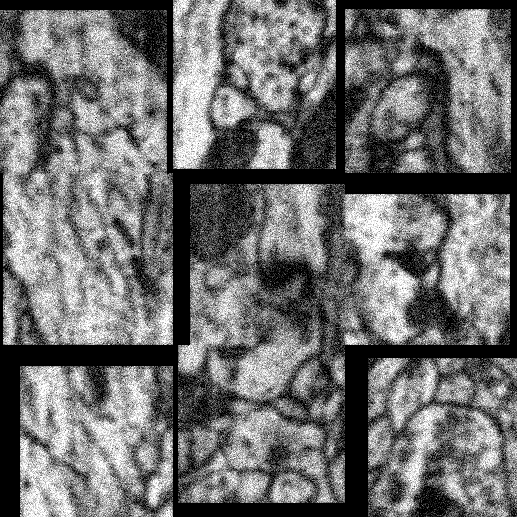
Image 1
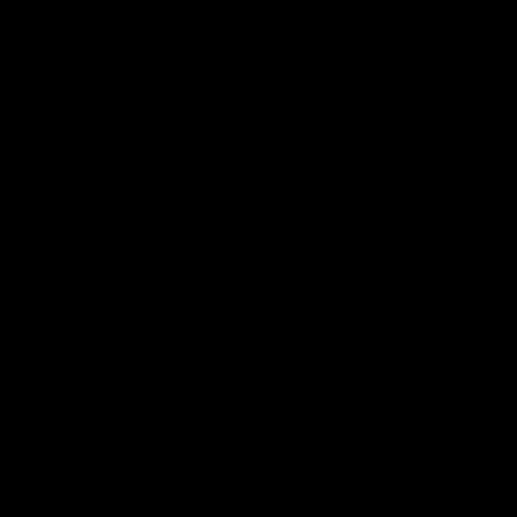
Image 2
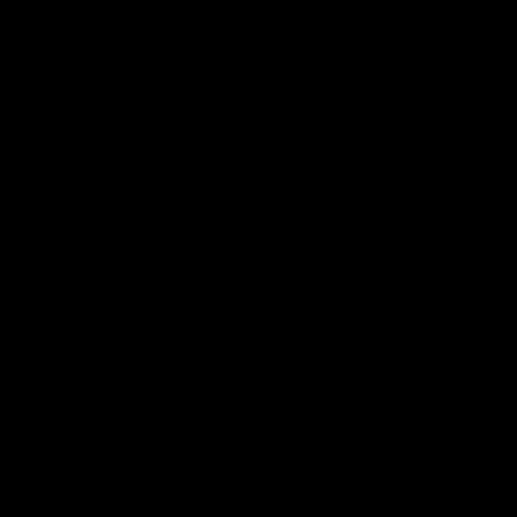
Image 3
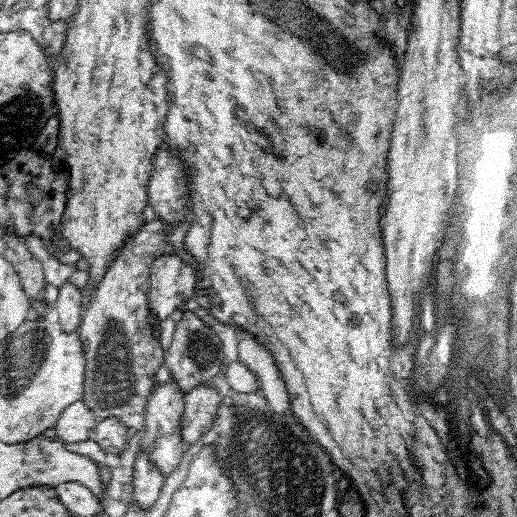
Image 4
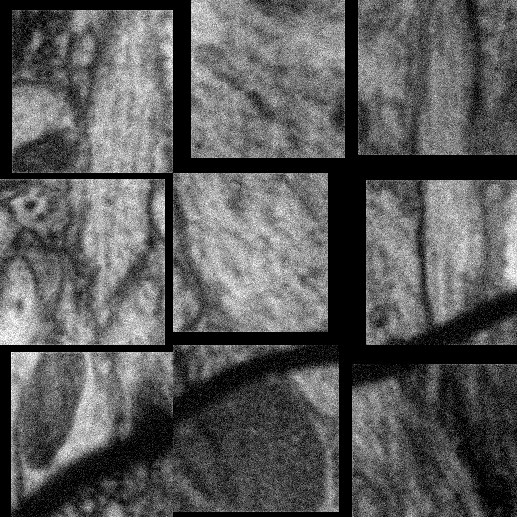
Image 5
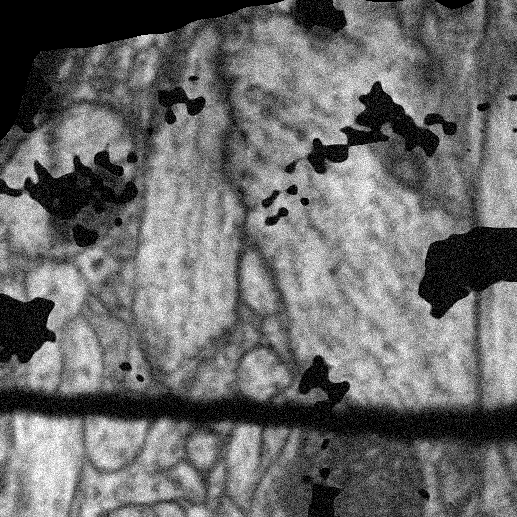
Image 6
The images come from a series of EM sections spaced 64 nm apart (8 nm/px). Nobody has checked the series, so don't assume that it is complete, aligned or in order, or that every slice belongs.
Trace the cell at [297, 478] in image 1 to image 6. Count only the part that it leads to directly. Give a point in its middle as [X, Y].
[174, 516]

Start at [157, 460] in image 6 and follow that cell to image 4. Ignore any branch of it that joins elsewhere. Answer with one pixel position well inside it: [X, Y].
[77, 425]

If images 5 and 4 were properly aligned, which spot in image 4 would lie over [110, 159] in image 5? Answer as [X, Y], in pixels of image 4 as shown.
[83, 132]

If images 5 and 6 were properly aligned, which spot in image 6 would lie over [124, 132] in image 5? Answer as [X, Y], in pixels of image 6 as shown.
[190, 169]

